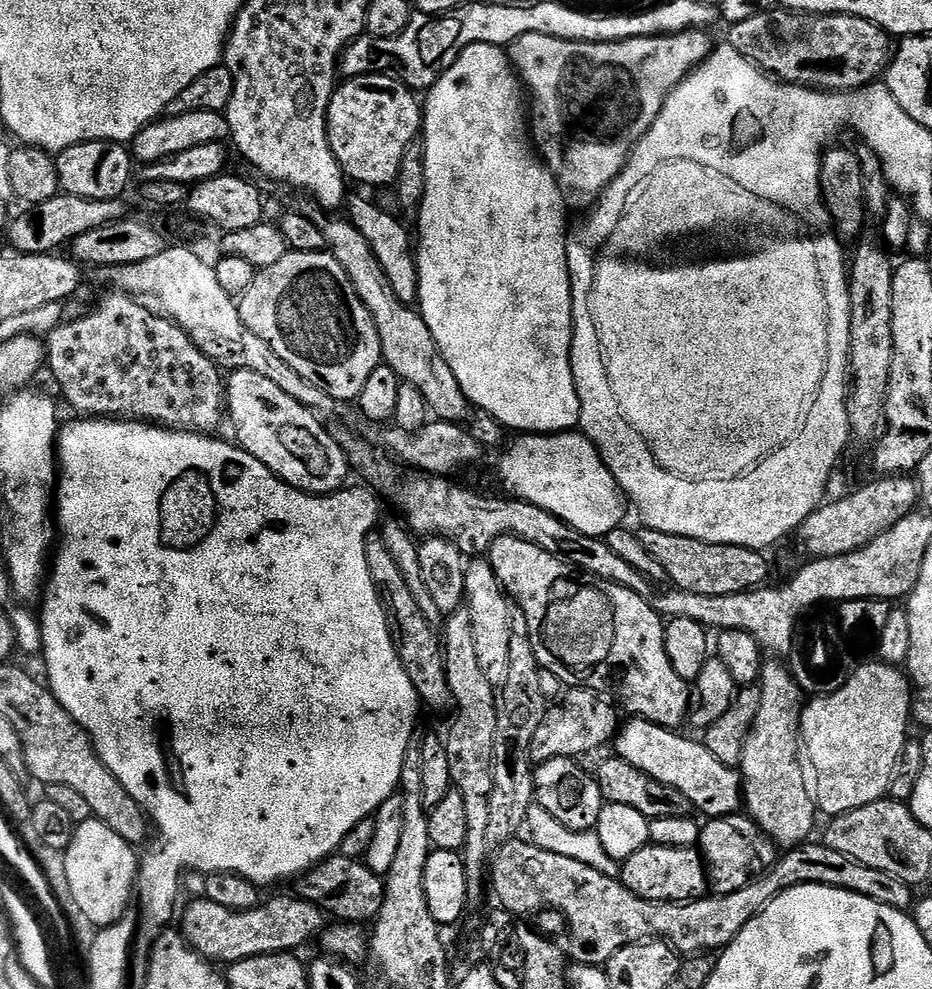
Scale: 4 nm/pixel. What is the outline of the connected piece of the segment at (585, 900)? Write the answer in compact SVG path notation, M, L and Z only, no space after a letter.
M517 838L507 840L495 849L490 860L490 888L496 891L496 900L501 909L511 912L513 917L532 916L543 908L557 908L568 919L572 927L572 936L580 943L584 951L583 963L588 966L607 965L608 959L618 954L620 948L631 944L643 944L646 940L663 940L672 945L681 957L716 954L728 947L738 934L756 917L760 911L778 894L803 884L821 884L834 886L842 890L850 890L854 894L862 894L866 898L874 898L874 902L896 908L899 912L908 912L913 907L913 889L906 882L894 878L894 874L886 874L882 870L870 870L870 866L862 866L842 854L838 850L830 850L823 842L805 842L799 848L785 851L777 859L776 865L762 876L757 876L750 886L742 886L742 890L734 890L734 894L725 896L705 895L703 900L687 902L662 902L661 900L642 900L634 895L620 879L606 878L594 866L586 866L586 862L577 862L574 858L566 858L562 854L550 854L550 850L542 850L537 844L525 842Z

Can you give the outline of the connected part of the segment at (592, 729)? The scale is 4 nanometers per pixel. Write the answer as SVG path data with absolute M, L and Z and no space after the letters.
M568 688L562 698L549 707L542 722L538 722L538 730L534 730L534 738L530 741L533 765L539 766L563 756L581 758L615 737L618 731L616 716L611 706L596 696L599 695L595 691L586 688Z

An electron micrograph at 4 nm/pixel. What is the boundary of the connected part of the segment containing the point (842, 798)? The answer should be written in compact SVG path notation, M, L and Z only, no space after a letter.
M865 662L861 664L860 669L846 682L846 686L842 686L842 690L838 690L829 696L817 696L809 699L807 703L803 705L800 714L800 739L802 741L802 748L806 753L806 760L810 768L810 763L812 763L812 768L816 771L816 784L814 780L814 799L816 801L816 807L823 815L825 812L825 817L828 818L835 818L846 814L850 810L858 810L862 806L870 806L870 802L874 802L875 800L885 799L885 797L889 795L892 787L892 775L896 769L897 762L900 761L901 754L904 752L904 745L909 743L910 740L910 736L908 736L908 720L910 724L913 690L909 677L895 664L875 663L876 664Z

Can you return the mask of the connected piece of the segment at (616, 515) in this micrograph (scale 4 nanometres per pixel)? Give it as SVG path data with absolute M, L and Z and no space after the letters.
M573 430L570 432L554 432L551 434L524 434L519 438L516 438L516 441L514 441L512 445L510 444L511 443L509 443L507 447L505 447L503 451L499 453L499 455L501 454L500 461L498 461L496 464L496 472L498 475L500 475L502 484L505 488L503 491L505 493L511 494L513 497L515 497L515 499L525 500L534 506L538 506L542 510L546 510L554 518L558 518L562 522L566 522L571 528L578 530L587 536L607 538L610 534L610 530L621 527L621 525L625 523L624 504L626 508L626 497L624 495L624 491L620 488L619 482L617 482L617 480L614 478L614 474L610 474L610 470L606 467L606 465L604 465L604 460L602 457L600 457L600 451L596 449L591 442L589 442L588 437L585 436L583 432Z

